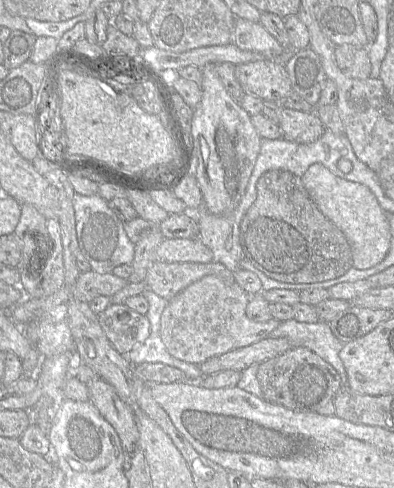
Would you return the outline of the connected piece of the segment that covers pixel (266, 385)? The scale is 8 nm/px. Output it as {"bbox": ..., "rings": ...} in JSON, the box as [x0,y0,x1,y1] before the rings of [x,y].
{"bbox":[257,347,341,412],"rings":[[[294,347],[259,365],[257,379],[265,401],[297,412],[318,412],[334,400],[341,387],[335,368],[306,347]]]}

